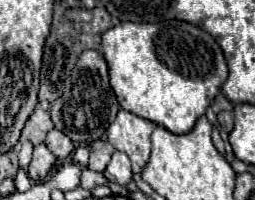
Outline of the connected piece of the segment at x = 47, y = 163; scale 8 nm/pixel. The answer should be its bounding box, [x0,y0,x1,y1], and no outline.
[29,144,57,182]

